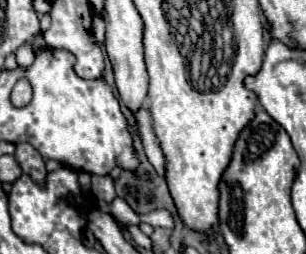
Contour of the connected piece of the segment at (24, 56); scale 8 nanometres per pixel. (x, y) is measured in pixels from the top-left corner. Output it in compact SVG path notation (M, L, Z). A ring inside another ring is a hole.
M27 41L17 49L17 63L19 65L31 65L31 61L35 59L35 51L33 51L33 43Z

